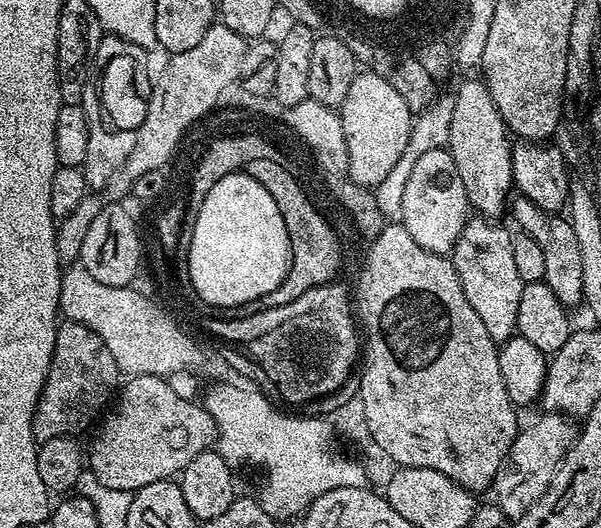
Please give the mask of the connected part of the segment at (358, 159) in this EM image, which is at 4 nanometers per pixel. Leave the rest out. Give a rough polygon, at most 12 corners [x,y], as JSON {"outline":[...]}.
{"outline":[[358,72],[339,107],[349,176],[377,187],[414,115],[381,72]]}

